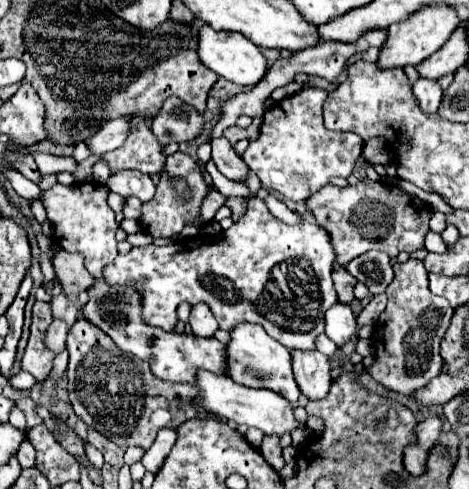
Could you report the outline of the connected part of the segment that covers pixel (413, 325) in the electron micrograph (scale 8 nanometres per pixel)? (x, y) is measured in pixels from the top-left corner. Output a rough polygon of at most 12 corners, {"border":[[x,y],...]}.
{"border":[[420,259],[394,263],[372,379],[408,395],[440,375],[452,307]]}

